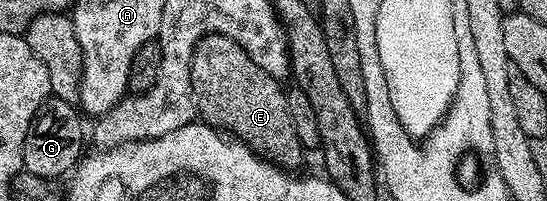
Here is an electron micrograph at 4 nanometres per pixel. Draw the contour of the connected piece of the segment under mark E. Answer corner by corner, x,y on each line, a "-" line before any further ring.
216,33
202,37
195,44
191,72
203,113
215,129
232,129
238,140
272,166
284,165
291,169
305,156
303,144
297,139
297,127
293,127
289,115
284,86
279,86
282,85
280,78
257,67
233,39

